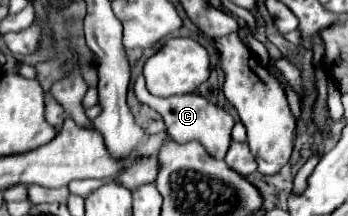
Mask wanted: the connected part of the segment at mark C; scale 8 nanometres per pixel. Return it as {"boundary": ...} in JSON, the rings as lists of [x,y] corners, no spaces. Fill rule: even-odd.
{"boundary":[[[138,76],[134,82],[134,94],[140,102],[148,104],[150,108],[158,110],[158,114],[164,118],[166,128],[168,128],[168,136],[172,140],[182,142],[190,142],[196,140],[200,142],[206,152],[210,152],[210,156],[214,156],[214,160],[224,160],[226,156],[226,148],[230,148],[232,142],[232,128],[234,128],[234,118],[220,106],[208,102],[206,98],[202,98],[200,94],[186,94],[186,96],[172,96],[172,98],[158,98],[152,96],[144,84],[144,76]]]}

